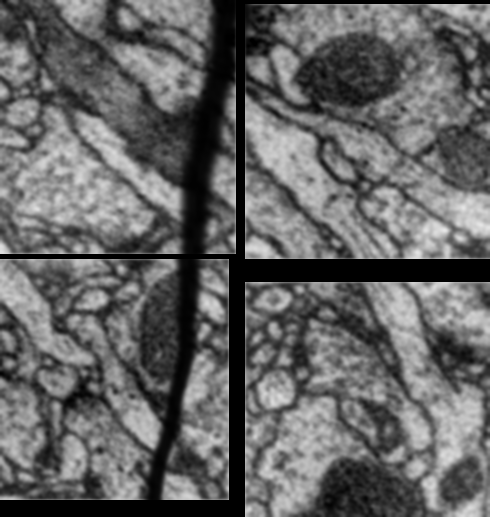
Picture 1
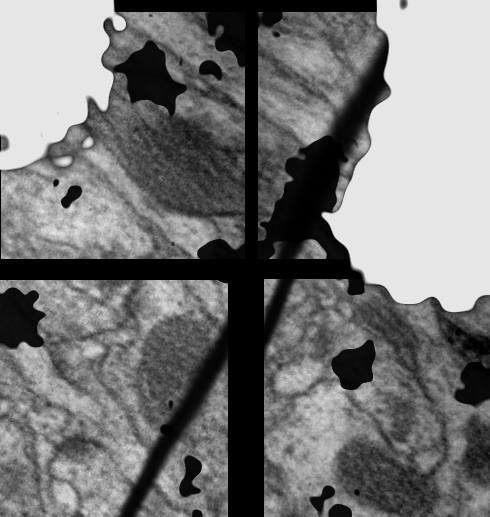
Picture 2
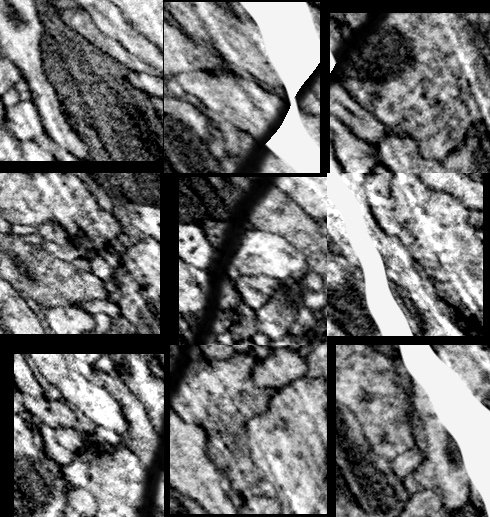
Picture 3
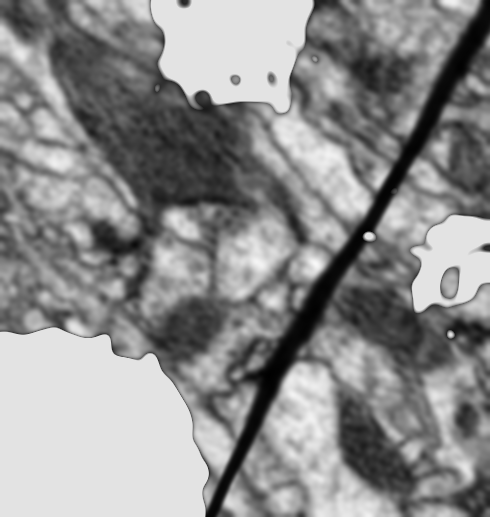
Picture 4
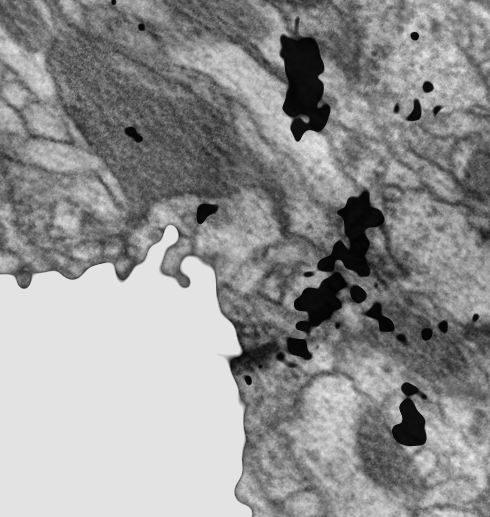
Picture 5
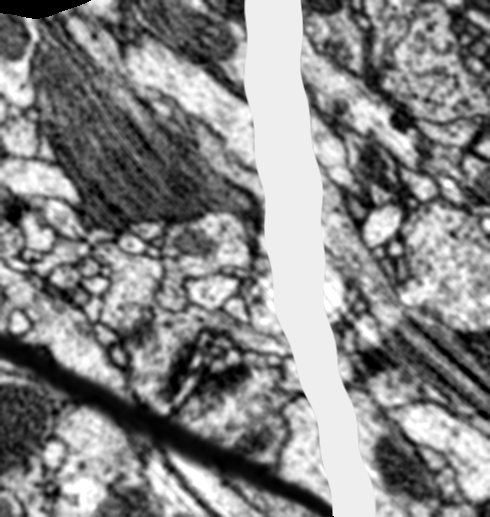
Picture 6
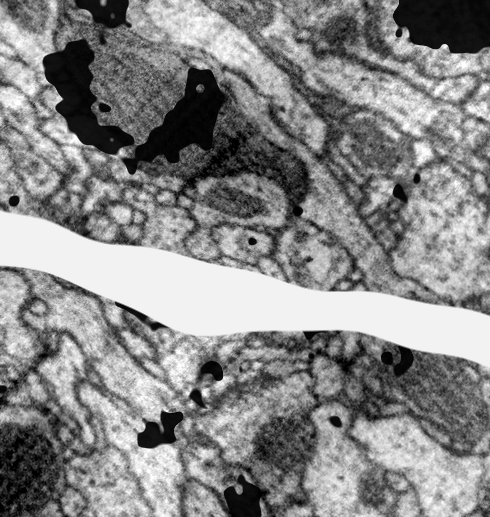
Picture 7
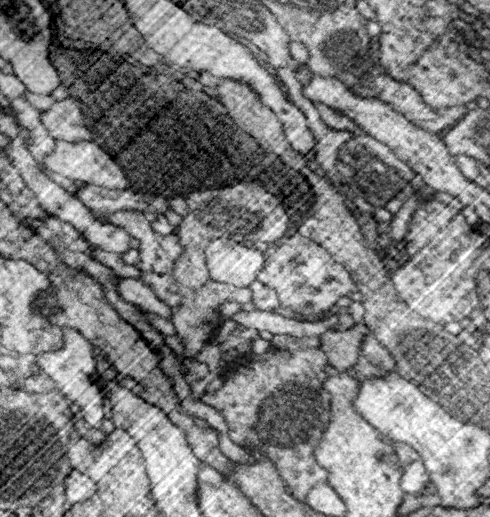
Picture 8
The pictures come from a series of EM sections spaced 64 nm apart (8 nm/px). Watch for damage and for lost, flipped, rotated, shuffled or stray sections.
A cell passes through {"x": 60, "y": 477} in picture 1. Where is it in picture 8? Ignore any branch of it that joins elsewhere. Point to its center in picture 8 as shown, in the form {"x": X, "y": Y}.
{"x": 79, "y": 487}

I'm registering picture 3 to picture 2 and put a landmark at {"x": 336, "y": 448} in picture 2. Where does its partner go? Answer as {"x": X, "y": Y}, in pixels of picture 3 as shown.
{"x": 321, "y": 453}

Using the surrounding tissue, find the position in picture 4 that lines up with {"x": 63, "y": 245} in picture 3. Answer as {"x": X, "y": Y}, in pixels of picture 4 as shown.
{"x": 90, "y": 249}

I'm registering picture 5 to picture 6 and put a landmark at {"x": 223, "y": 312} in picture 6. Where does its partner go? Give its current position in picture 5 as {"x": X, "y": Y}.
{"x": 254, "y": 293}

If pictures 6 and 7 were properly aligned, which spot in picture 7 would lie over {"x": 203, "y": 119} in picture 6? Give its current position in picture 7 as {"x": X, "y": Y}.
{"x": 243, "y": 80}

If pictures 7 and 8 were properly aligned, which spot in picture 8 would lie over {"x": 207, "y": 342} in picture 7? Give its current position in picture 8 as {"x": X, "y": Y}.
{"x": 216, "y": 304}

